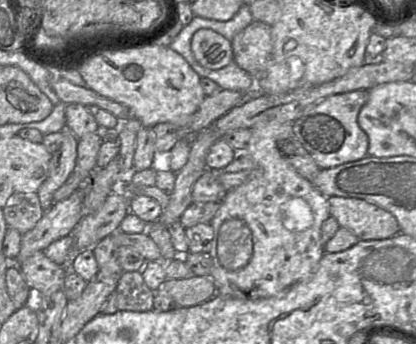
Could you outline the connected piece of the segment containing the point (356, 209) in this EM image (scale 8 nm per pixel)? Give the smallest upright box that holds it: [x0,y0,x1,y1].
[328,197,400,241]

